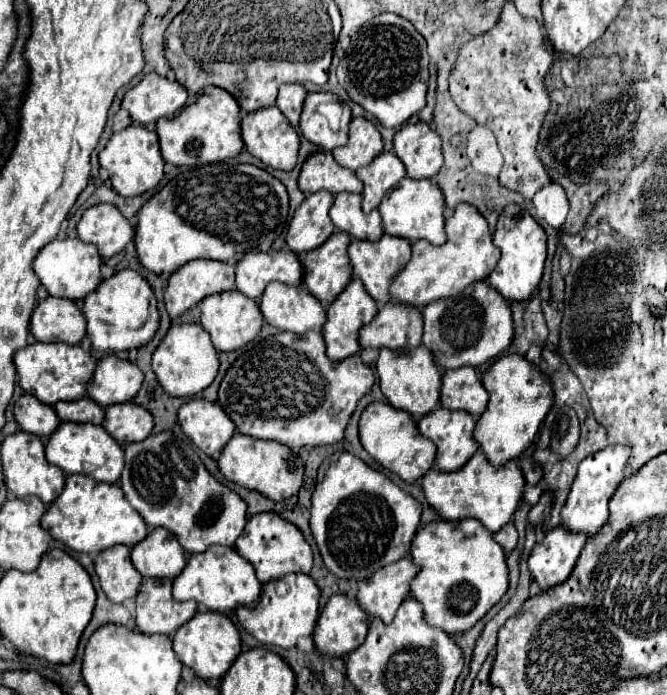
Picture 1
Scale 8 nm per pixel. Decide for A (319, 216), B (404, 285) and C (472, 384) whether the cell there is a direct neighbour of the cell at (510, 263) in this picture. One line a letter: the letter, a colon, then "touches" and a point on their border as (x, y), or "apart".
A: apart
B: touches (499, 254)
C: apart

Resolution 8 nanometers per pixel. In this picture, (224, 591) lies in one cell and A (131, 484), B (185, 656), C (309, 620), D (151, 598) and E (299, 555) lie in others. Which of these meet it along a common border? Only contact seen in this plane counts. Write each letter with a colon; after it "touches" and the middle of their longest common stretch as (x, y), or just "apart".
A: touches (211, 546)
B: touches (217, 611)
C: touches (254, 604)
D: touches (178, 600)
E: touches (248, 563)

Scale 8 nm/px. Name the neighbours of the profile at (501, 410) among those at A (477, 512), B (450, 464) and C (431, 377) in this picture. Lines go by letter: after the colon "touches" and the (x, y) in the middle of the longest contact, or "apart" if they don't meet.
A: touches (492, 462)
B: touches (474, 436)
C: apart

